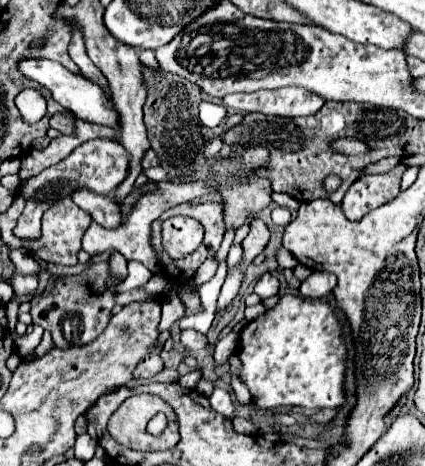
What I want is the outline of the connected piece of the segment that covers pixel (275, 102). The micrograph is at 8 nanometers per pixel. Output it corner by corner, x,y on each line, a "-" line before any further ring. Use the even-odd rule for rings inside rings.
287,88
287,90
259,90
251,94
227,94
223,98
225,106
235,108
239,112
261,112
269,116
283,118
299,118
311,116
325,104
323,98
311,94
303,88

